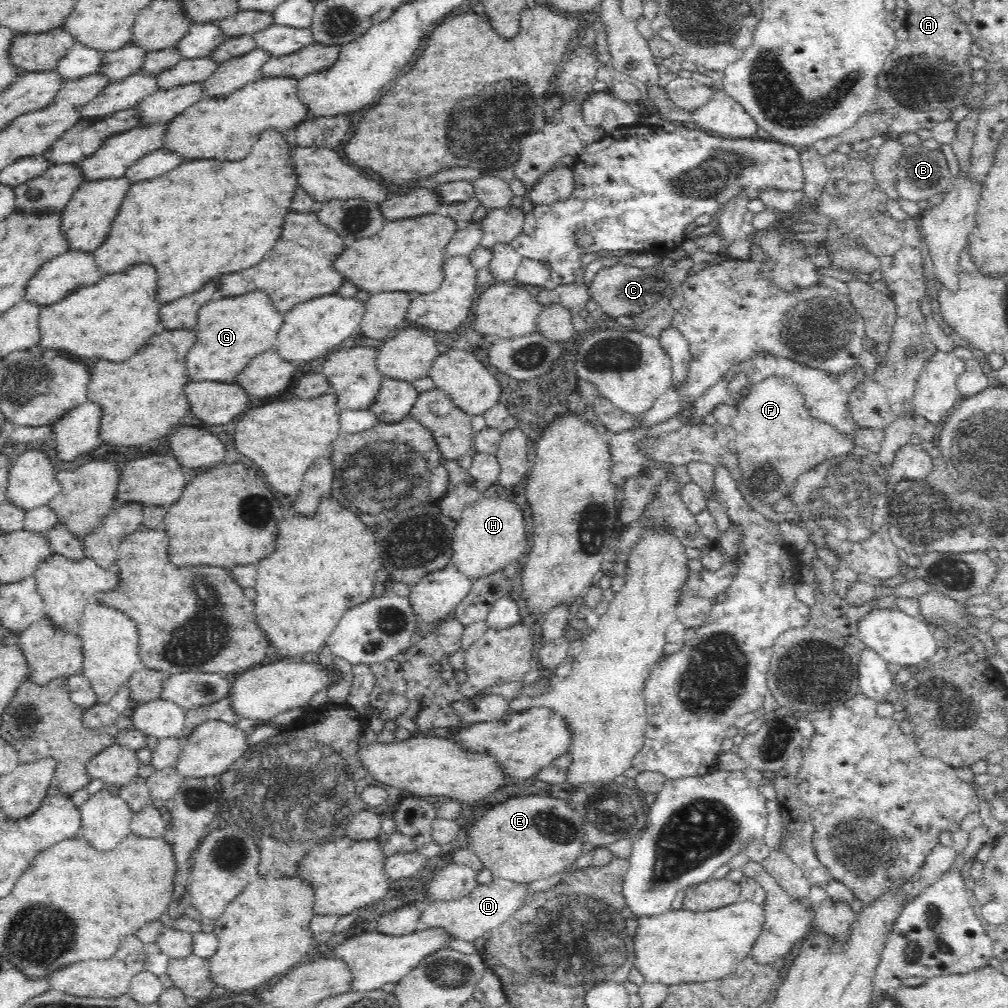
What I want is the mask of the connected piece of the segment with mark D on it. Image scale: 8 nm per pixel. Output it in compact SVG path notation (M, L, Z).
M495 878L490 884L478 884L468 896L456 900L434 899L428 900L422 907L420 915L421 929L440 930L448 935L451 940L464 940L464 942L476 942L478 938L486 938L489 933L499 928L510 915L523 903L523 898L528 894L528 884L517 883L502 878Z

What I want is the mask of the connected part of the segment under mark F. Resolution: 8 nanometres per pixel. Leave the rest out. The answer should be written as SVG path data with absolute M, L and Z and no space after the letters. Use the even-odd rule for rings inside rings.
M770 377L757 382L736 407L736 416L730 425L736 431L742 481L750 493L770 505L788 496L805 470L828 458L849 454L855 447L849 434L810 414L791 378Z

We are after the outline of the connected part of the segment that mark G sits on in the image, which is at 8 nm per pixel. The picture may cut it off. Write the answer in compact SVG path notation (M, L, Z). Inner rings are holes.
M261 290L238 297L215 297L198 312L195 341L186 358L190 382L234 383L253 358L276 348L282 323L283 316L272 309Z

